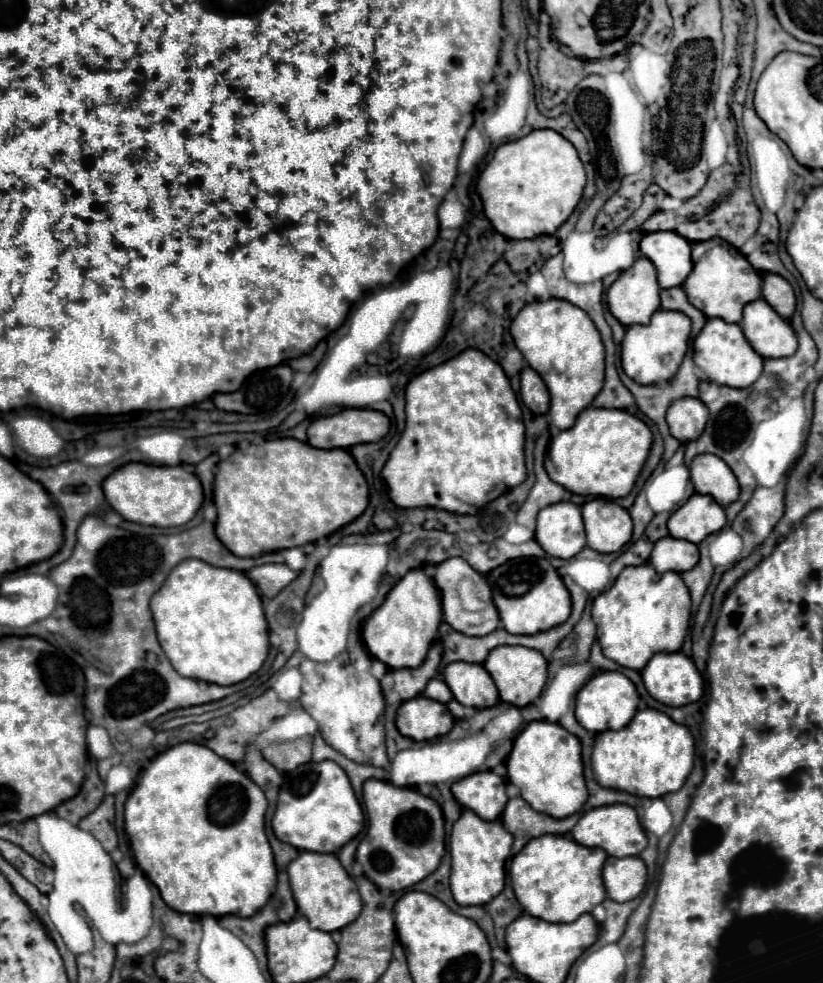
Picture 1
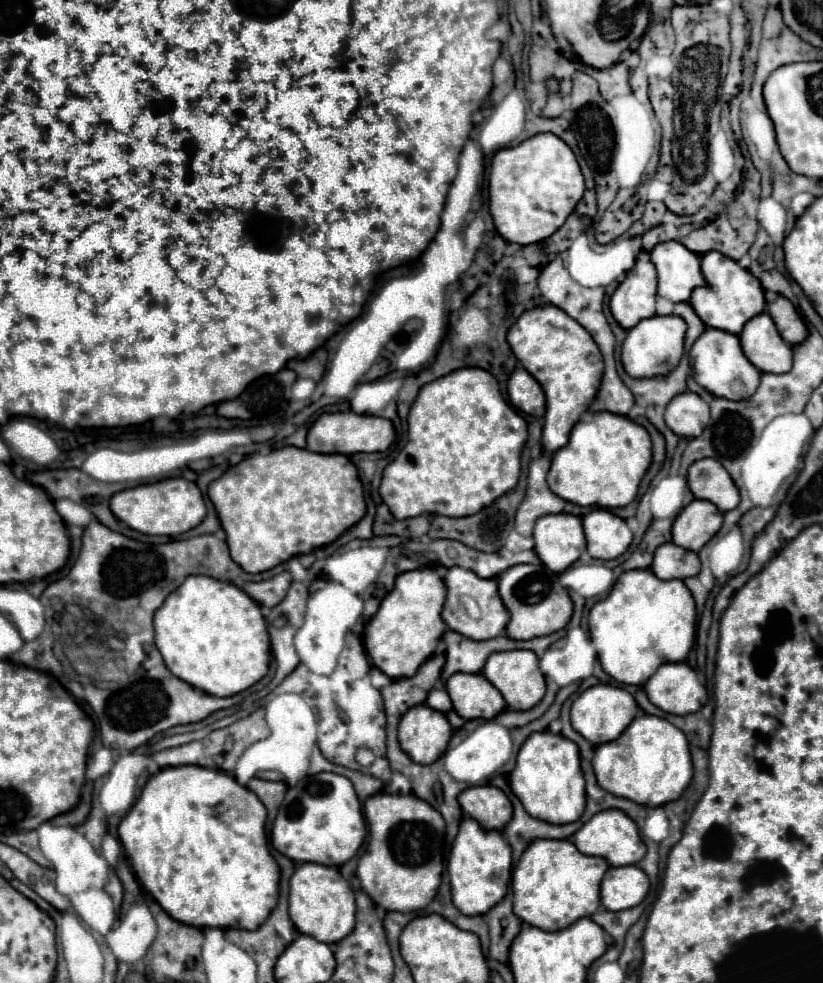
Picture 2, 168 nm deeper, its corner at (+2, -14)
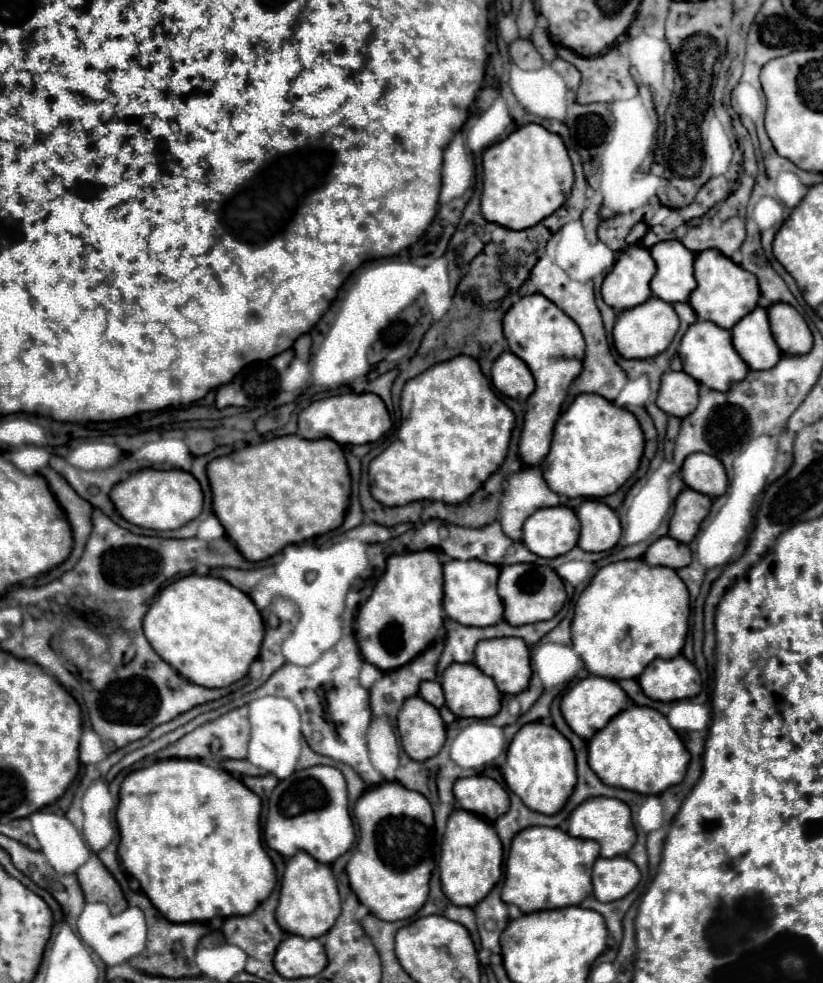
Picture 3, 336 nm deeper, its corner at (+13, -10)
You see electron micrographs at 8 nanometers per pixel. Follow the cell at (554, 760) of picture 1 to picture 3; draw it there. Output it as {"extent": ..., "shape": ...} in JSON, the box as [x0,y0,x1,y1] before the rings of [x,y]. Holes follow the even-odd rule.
{"extent":[502,721,576,815],"shape":[[[540,721],[526,723],[514,735],[508,747],[506,767],[502,775],[510,791],[516,793],[526,807],[544,815],[554,815],[564,807],[566,799],[572,795],[572,789],[576,785],[574,749],[554,725],[544,725]]]}

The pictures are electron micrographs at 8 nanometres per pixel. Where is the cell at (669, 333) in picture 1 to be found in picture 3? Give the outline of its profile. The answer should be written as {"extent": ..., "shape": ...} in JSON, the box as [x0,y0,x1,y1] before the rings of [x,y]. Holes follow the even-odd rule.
{"extent":[612,297,678,359],"shape":[[[650,297],[648,301],[626,309],[618,315],[612,337],[614,337],[614,347],[616,351],[626,357],[626,359],[646,359],[646,357],[656,357],[658,353],[666,351],[670,341],[674,339],[678,331],[678,315],[670,303],[664,303],[662,299]]]}

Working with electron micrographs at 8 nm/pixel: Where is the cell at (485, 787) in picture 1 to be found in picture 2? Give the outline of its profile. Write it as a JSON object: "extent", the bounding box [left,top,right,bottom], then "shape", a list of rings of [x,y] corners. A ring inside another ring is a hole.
{"extent":[459,785,511,831],"shape":[[[493,785],[467,787],[459,793],[459,805],[463,813],[475,819],[483,829],[501,831],[511,819],[511,803],[507,795]]]}

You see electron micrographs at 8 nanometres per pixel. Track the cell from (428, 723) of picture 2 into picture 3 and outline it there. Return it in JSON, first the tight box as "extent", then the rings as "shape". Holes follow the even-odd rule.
{"extent":[398,697,446,761],"shape":[[[410,697],[398,713],[398,733],[404,751],[416,761],[430,759],[446,741],[446,725],[436,707],[422,697]]]}

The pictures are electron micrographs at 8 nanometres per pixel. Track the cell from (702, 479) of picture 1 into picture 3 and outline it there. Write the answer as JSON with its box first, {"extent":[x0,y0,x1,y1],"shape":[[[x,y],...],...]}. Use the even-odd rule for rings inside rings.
{"extent":[682,453,728,497],"shape":[[[708,453],[688,455],[682,465],[682,479],[688,487],[708,497],[720,497],[728,487],[728,477],[720,459]]]}

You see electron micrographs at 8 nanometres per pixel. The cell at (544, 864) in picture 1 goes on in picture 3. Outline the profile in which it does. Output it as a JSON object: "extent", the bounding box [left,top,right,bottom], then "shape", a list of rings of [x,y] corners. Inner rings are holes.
{"extent":[504,827,600,913],"shape":[[[526,827],[512,839],[504,869],[504,903],[520,907],[522,913],[580,905],[592,895],[592,863],[598,859],[600,845],[592,839],[578,839],[560,827]]]}

